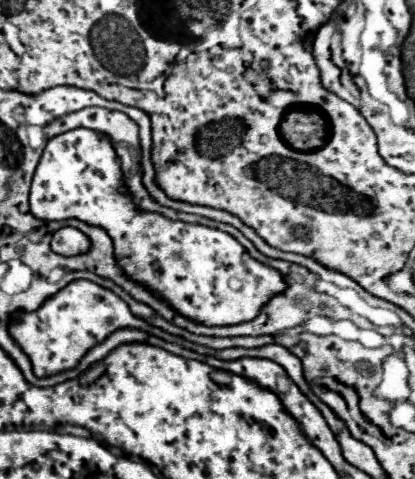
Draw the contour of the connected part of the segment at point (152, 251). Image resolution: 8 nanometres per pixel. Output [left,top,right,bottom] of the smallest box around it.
[30,128,284,326]

